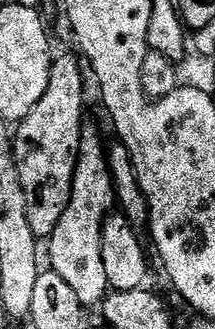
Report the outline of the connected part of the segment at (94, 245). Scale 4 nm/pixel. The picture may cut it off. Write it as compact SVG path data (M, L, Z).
M90 125L83 126L68 209L64 209L64 217L60 217L60 225L56 225L48 240L49 270L64 277L64 282L76 292L83 309L94 306L97 308L110 291L108 276L104 274L104 257L100 257L102 223L106 216L111 214L116 203L114 178L110 175L106 153L107 148L104 143L102 147L102 139L98 136L97 129Z

